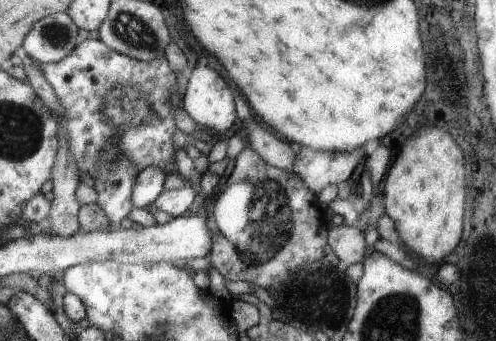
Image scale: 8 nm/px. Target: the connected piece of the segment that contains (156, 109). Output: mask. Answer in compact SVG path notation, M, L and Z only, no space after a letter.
M85 39L62 61L43 63L39 67L59 95L67 117L71 150L80 171L87 172L95 179L100 148L105 146L115 132L116 137L122 137L119 139L121 148L130 156L130 161L139 169L139 173L148 166L162 166L169 174L178 173L174 162L178 149L172 141L177 128L173 113L177 108L177 100L182 100L184 94L178 93L178 75L165 56L149 62L142 61L111 50L100 39Z

